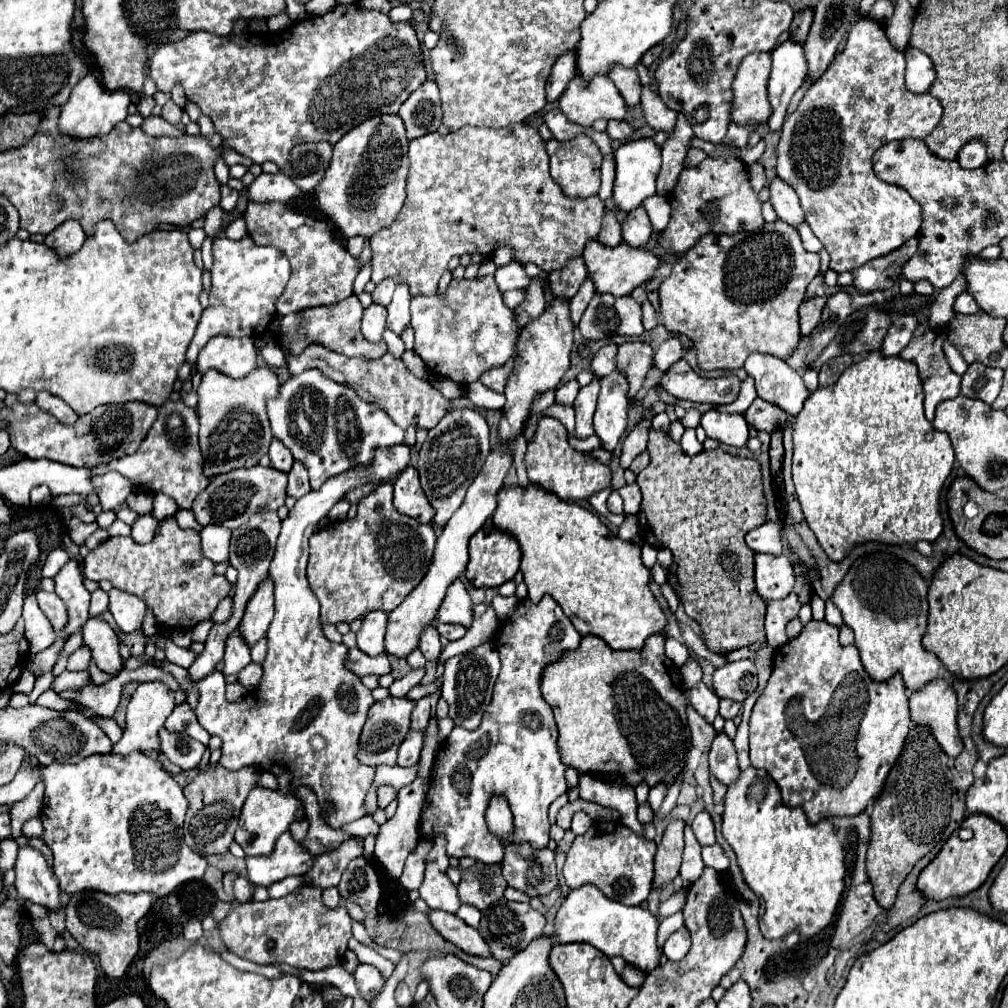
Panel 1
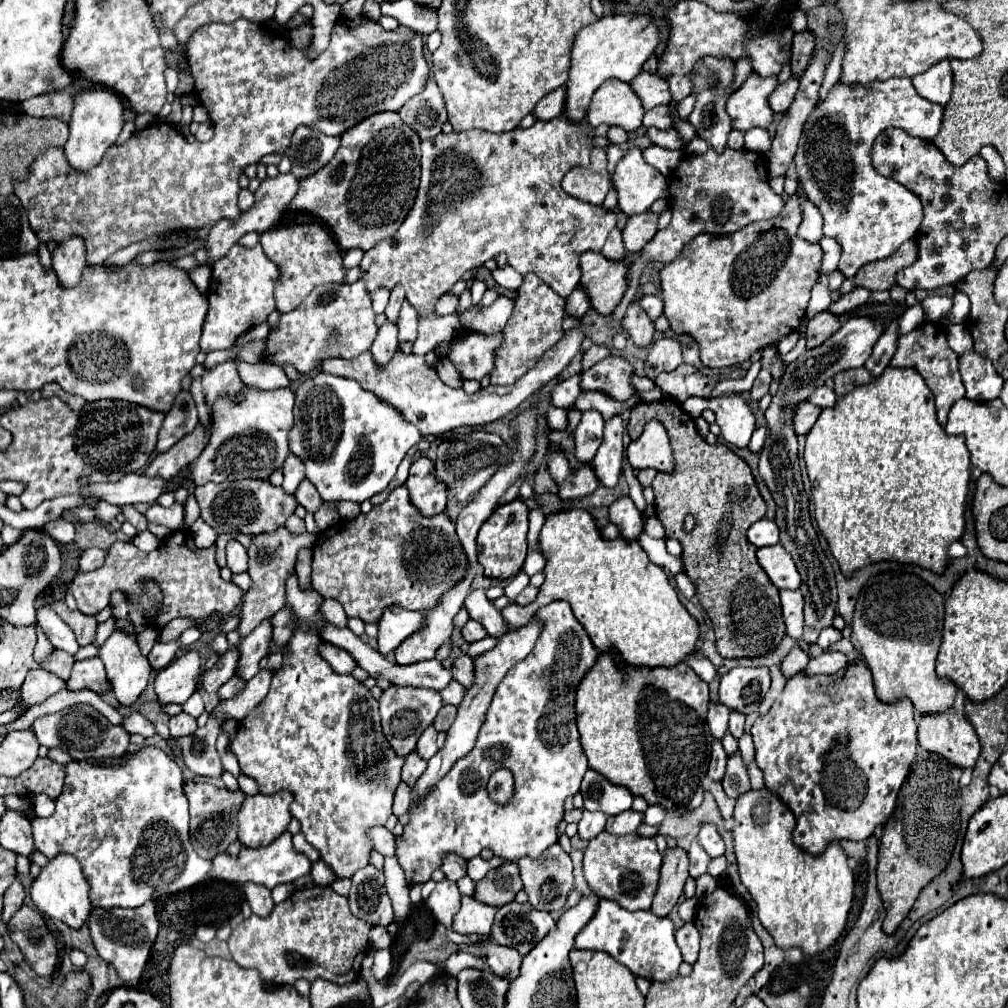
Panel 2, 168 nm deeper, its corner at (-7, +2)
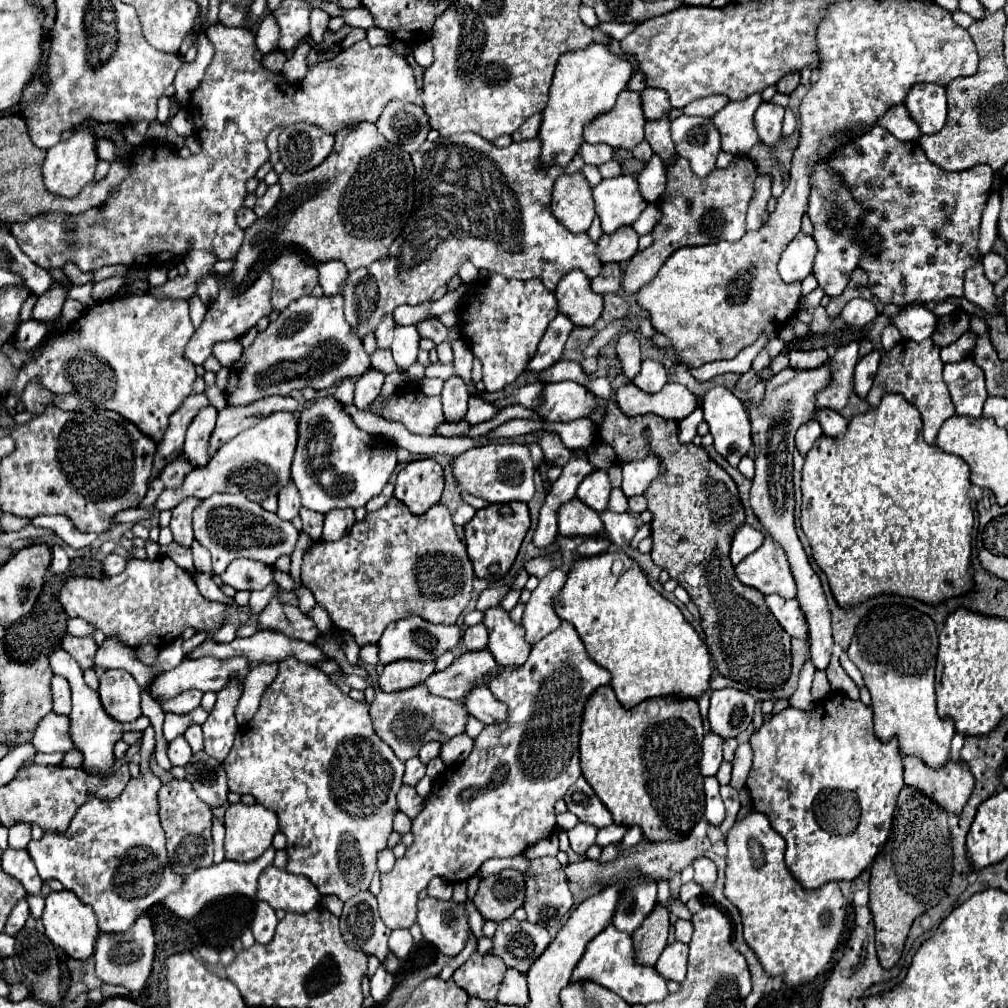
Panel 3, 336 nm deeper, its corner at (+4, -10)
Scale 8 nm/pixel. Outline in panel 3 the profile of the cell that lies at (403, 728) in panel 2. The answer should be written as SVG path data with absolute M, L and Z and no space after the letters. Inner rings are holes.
M323 634L321 636L321 644L319 648L323 648L323 652L327 652L329 658L333 658L345 674L357 674L361 676L369 686L373 686L375 690L375 700L371 702L369 714L373 718L373 728L377 732L377 736L395 752L395 756L405 762L413 756L417 756L419 748L429 742L429 740L437 740L437 742L447 742L451 736L459 734L465 730L465 722L467 722L467 710L463 708L461 700L447 700L447 698L439 698L433 696L431 692L427 692L427 688L413 686L409 690L401 690L401 692L383 692L381 686L365 672L363 666L351 666L339 646L339 642L331 636L331 634Z

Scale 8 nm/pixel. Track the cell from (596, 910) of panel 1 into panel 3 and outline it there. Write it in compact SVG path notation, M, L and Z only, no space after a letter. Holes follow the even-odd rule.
M607 926L601 930L585 948L581 960L577 962L573 970L573 982L579 980L591 980L597 982L615 994L619 994L627 1004L649 1004L649 1002L659 1002L667 998L669 990L667 984L669 980L657 972L655 966L639 964L635 960L635 946L631 940L631 934L619 932L615 926Z

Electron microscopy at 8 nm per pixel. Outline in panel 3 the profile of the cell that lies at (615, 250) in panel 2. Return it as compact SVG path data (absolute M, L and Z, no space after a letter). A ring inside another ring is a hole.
M603 264L601 274L591 280L591 288L597 294L617 292L621 288L621 270L619 270L619 264Z

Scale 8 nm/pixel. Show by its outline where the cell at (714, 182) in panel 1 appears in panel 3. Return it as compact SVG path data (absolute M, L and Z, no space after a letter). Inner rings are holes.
M667 118L647 120L645 140L651 144L653 152L659 154L663 160L669 160L669 158L675 158L675 160L667 168L667 188L659 196L663 216L659 224L651 230L653 244L645 250L639 250L623 274L623 288L627 294L633 294L641 286L645 286L659 272L659 268L669 258L669 254L681 246L715 244L721 240L737 242L747 232L745 214L753 196L753 180L757 176L755 164L747 156L735 156L727 168L715 168L705 178L695 176L695 172L691 172L689 160L675 156L670 121Z

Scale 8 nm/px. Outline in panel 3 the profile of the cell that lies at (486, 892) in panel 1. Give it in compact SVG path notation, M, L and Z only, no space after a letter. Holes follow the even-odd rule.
M505 870L483 878L473 904L485 920L501 922L523 904L523 872Z

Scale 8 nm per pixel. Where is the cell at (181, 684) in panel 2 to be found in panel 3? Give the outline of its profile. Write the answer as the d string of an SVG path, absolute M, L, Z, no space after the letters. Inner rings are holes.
M185 658L177 668L163 672L151 684L151 696L159 702L179 696L185 690L201 690L201 692L219 692L229 676L237 674L245 678L249 672L249 664L243 658L231 660L215 660L215 658Z

